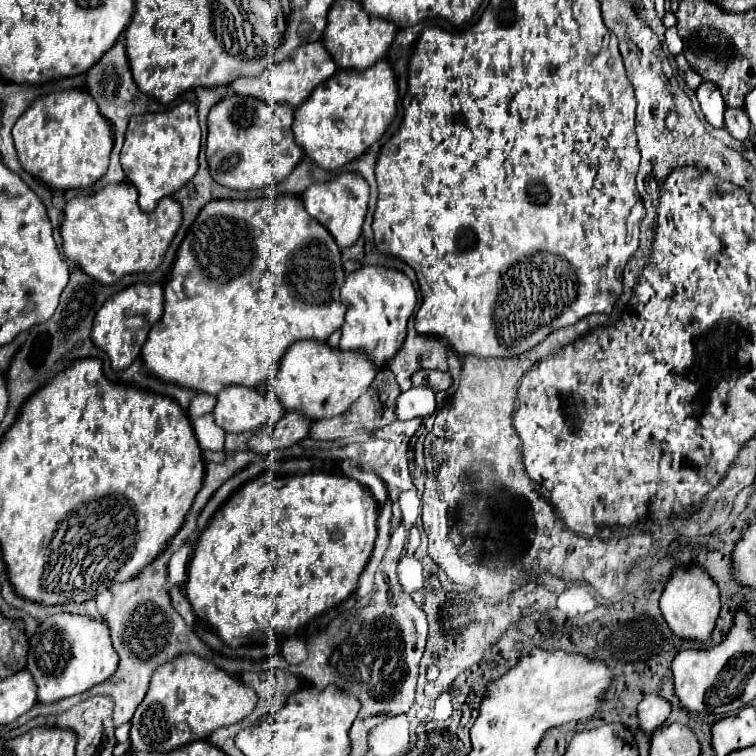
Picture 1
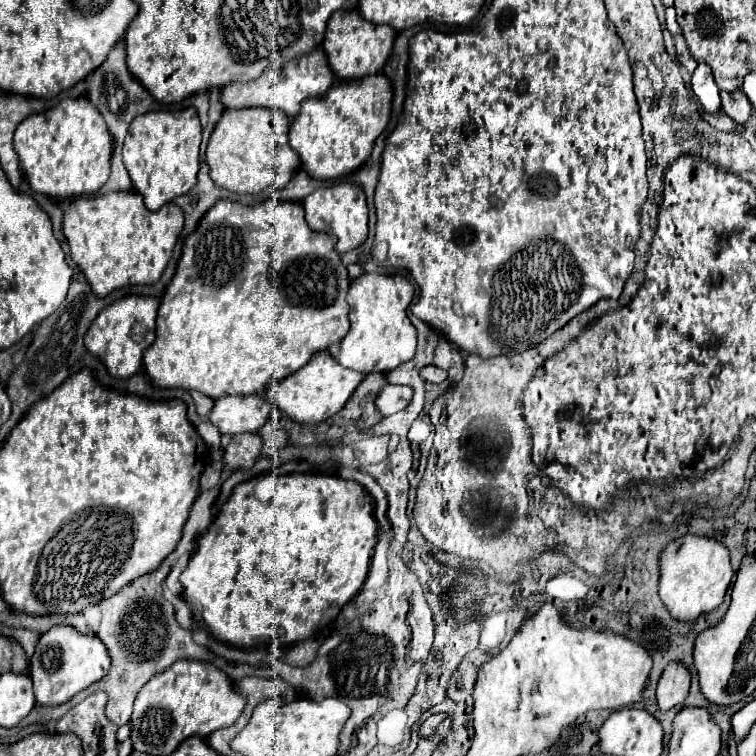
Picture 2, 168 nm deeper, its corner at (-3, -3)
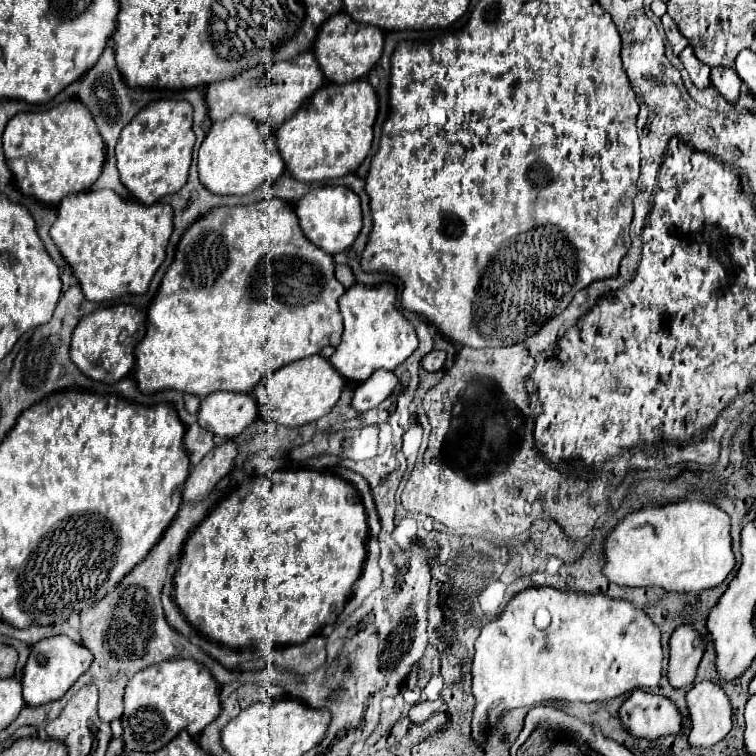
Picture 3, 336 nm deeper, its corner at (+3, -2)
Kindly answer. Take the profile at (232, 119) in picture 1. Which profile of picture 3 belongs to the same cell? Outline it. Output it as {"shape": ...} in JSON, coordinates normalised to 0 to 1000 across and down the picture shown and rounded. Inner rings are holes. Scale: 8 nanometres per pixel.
{"shape":[[[308,149],[298,160],[284,160],[263,194],[263,237],[287,258],[327,258],[351,239],[366,237],[377,226],[377,216],[366,194],[356,197],[343,173],[343,163],[327,152]]]}

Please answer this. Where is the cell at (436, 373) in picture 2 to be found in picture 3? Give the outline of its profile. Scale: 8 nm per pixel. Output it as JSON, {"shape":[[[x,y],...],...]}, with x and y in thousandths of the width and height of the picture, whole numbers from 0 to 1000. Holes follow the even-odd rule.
{"shape":[[[570,464],[567,470],[562,470],[562,472],[557,475],[557,485],[560,485],[562,491],[570,491],[570,493],[583,491],[586,483],[589,483],[589,467],[586,467],[586,464]]]}

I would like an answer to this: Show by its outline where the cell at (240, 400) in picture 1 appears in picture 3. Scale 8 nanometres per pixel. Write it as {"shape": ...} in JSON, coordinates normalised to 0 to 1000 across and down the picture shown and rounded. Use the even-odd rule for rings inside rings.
{"shape":[[[287,517],[266,530],[263,562],[282,575],[308,581],[321,573],[340,554],[340,549],[343,538],[329,520]]]}

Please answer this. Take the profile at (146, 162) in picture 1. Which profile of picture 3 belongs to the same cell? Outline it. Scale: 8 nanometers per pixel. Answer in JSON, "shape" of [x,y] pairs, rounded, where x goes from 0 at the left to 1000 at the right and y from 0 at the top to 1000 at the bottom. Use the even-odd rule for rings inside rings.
{"shape":[[[224,131],[224,134],[197,136],[197,142],[184,147],[181,157],[176,157],[176,163],[171,163],[171,168],[163,168],[160,184],[155,187],[155,194],[152,194],[155,224],[157,224],[163,245],[189,271],[202,271],[213,261],[237,253],[247,242],[250,218],[253,218],[253,200],[255,200],[255,189],[258,189],[258,179],[253,171],[253,155],[255,155],[255,142],[247,134]]]}

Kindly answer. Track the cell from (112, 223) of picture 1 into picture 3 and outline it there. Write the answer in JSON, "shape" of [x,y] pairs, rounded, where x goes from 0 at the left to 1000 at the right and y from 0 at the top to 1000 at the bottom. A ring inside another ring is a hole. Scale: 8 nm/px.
{"shape":[[[147,250],[89,258],[78,269],[67,313],[94,351],[110,390],[134,401],[168,388],[192,388],[205,358],[218,345],[218,327],[229,306],[229,276],[221,269],[187,271],[157,261]]]}

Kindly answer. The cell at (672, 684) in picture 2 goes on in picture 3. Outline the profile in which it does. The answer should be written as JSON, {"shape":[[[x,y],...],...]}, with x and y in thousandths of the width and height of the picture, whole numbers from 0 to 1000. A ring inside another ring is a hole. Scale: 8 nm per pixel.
{"shape":[[[914,827],[893,832],[885,845],[885,882],[882,898],[888,909],[903,911],[917,906],[922,880],[930,869],[930,848]]]}

